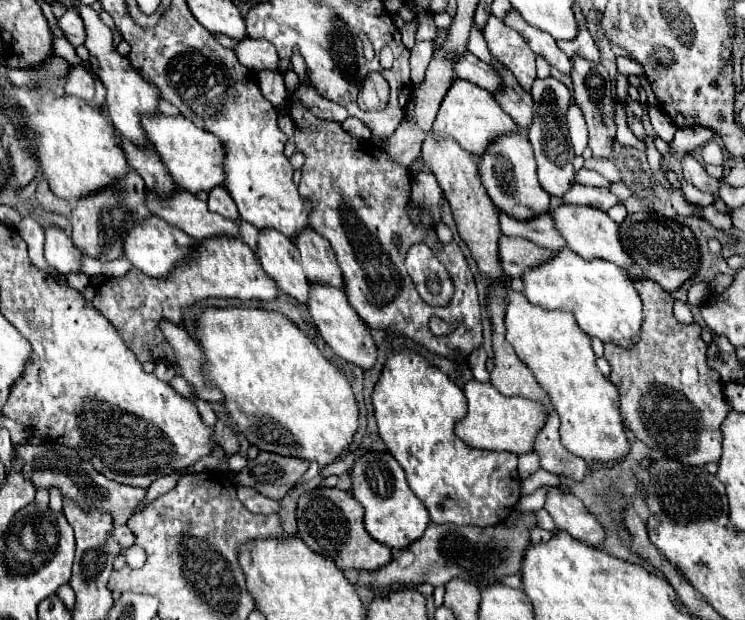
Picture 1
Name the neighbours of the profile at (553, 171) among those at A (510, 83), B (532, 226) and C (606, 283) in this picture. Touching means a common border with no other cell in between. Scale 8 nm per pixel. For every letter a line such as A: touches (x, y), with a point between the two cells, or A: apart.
A: touches (532, 109)
B: apart
C: apart

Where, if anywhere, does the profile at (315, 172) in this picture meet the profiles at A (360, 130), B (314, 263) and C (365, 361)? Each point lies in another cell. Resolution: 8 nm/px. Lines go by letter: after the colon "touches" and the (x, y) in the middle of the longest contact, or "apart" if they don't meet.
A: touches (354, 136)
B: touches (332, 250)
C: touches (354, 309)

